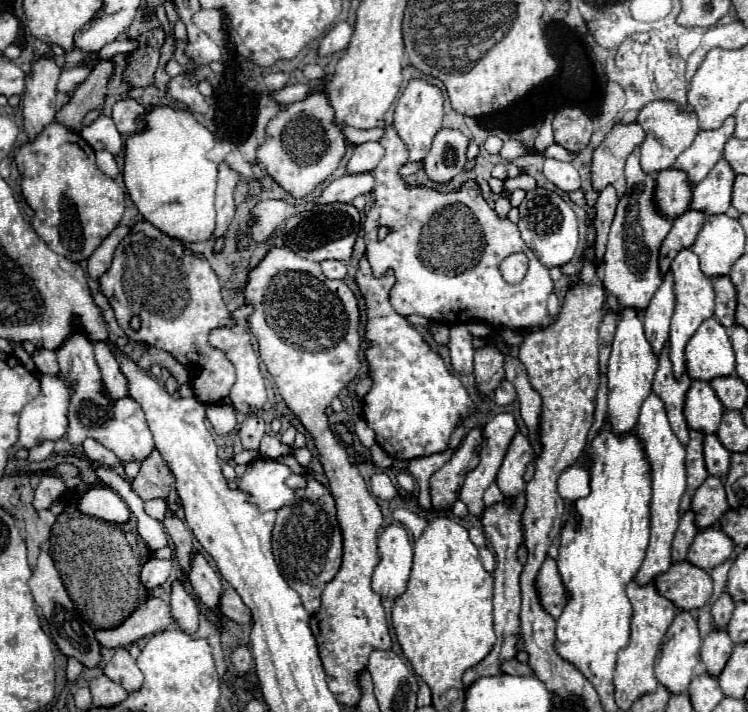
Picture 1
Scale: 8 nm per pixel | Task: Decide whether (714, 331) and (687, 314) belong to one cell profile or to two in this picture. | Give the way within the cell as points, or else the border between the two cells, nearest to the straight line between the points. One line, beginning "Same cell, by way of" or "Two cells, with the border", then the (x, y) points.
Two cells, with the border (686, 374), (685, 347), (695, 334), (695, 331), (699, 329), (701, 323), (714, 317)

